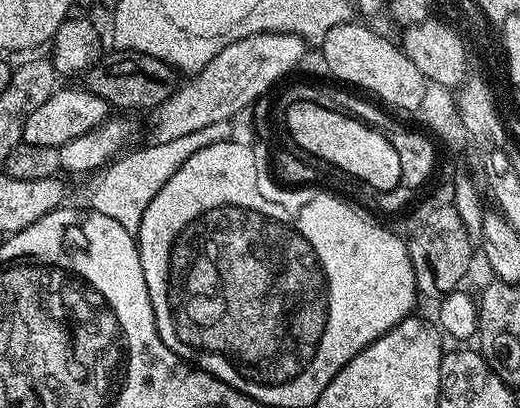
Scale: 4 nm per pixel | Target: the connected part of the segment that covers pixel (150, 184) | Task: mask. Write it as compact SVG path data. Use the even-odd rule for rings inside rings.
M229 121L217 122L194 133L177 137L176 140L151 143L143 149L131 153L126 152L102 170L101 174L103 175L98 179L97 185L91 193L90 208L125 226L127 232L138 234L145 209L149 207L153 197L164 187L165 182L193 153L200 152L201 149L208 148L209 145L226 142L230 136L228 135L230 127Z

